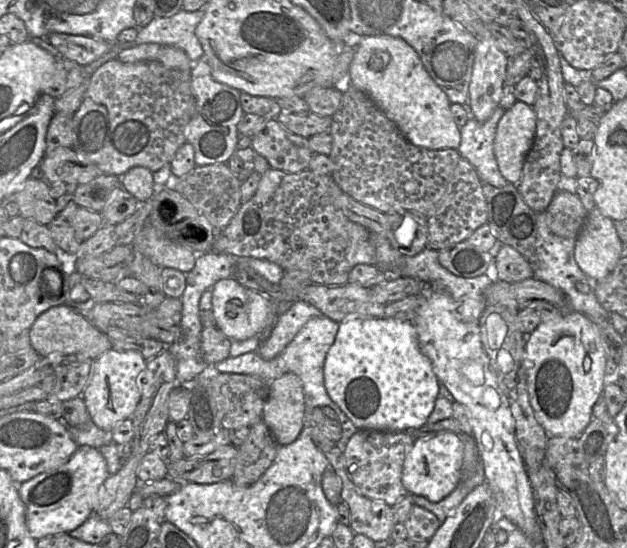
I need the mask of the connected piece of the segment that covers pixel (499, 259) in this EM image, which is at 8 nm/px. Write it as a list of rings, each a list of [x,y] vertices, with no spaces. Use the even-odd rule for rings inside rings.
[[[498,245],[494,250],[494,266],[499,280],[520,282],[533,278],[533,268],[524,256],[509,245]]]

